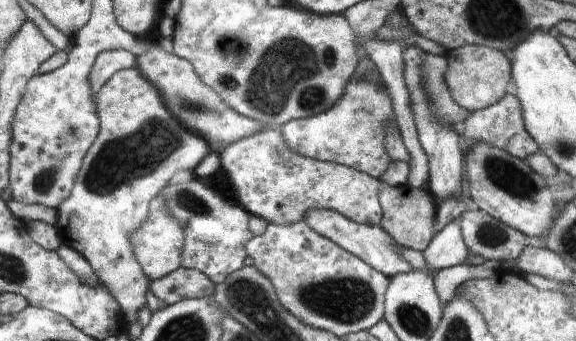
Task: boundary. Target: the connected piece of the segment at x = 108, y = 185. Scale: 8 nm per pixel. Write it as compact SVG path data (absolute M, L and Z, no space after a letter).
M133 67L127 70L120 70L112 72L111 78L106 81L96 93L96 111L99 113L100 132L96 142L92 144L92 148L88 151L87 157L84 159L83 166L80 168L79 174L76 176L75 186L72 188L71 194L56 208L57 222L55 228L60 238L60 241L69 248L73 248L79 252L85 260L91 264L91 268L95 272L100 285L117 301L121 310L125 313L126 319L131 321L139 321L138 310L146 303L145 293L149 288L149 279L146 277L143 269L140 267L140 263L136 259L136 253L132 243L132 234L137 232L148 219L150 213L150 204L152 200L159 194L159 191L169 184L171 178L174 177L174 173L179 170L189 169L194 171L201 160L209 154L209 149L206 143L206 139L203 140L198 134L193 131L189 132L183 128L178 119L175 120L170 112L166 109L158 90L143 76L139 71Z

